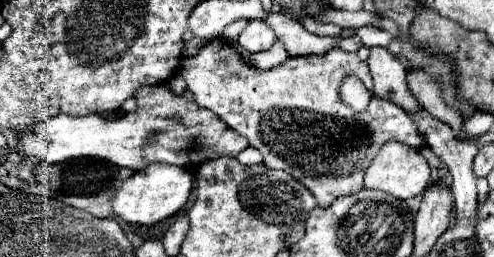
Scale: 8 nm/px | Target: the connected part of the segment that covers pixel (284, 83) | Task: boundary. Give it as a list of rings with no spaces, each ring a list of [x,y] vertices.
[[[212,38],[196,56],[182,58],[180,76],[186,80],[188,90],[202,108],[212,110],[232,130],[246,136],[250,144],[262,152],[266,166],[286,170],[298,178],[314,194],[318,206],[322,208],[330,206],[340,196],[362,190],[364,172],[386,142],[398,140],[402,144],[410,144],[414,150],[422,150],[426,146],[426,138],[422,138],[414,118],[400,106],[394,106],[394,102],[372,96],[368,108],[364,112],[356,112],[340,100],[340,86],[346,76],[356,76],[363,83],[373,83],[368,64],[354,52],[330,50],[326,54],[292,56],[272,70],[260,70],[248,62],[242,62],[226,38]]]

